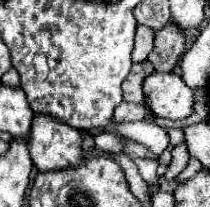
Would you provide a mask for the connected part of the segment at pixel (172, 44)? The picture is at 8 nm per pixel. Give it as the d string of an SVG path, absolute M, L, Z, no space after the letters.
M169 21L167 27L155 31L153 39L153 51L149 53L149 63L155 67L155 71L169 73L185 53L185 33L177 23Z

